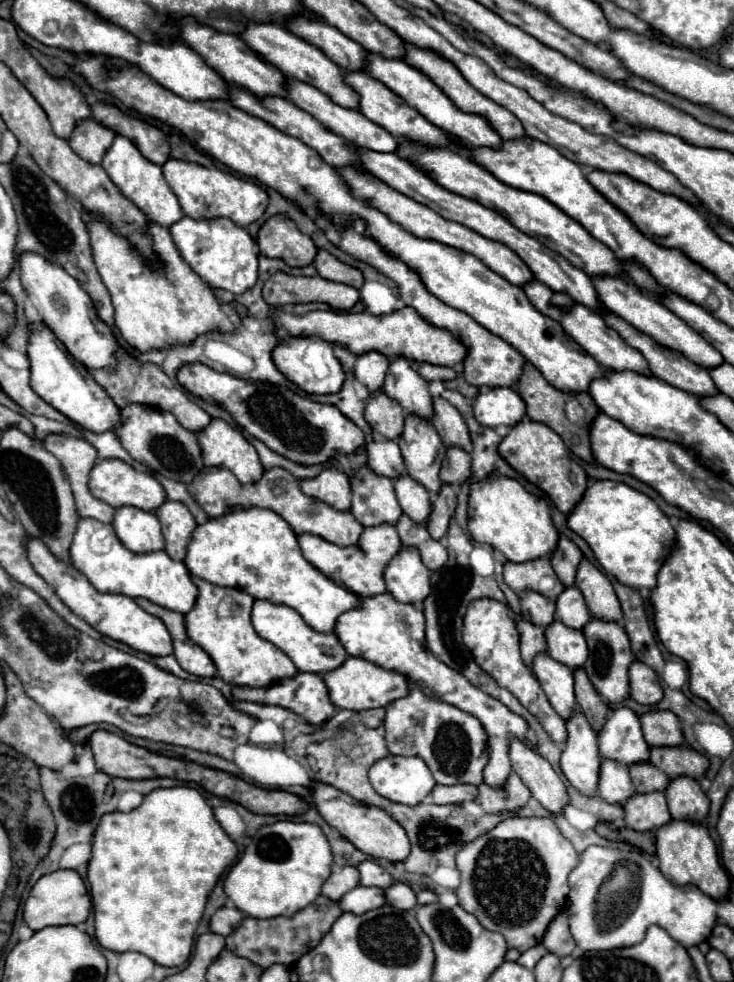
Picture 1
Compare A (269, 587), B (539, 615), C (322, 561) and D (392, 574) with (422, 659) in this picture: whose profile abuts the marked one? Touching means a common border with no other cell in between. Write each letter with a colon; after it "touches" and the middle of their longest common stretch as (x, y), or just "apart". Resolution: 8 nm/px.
A: touches (346, 611)
B: apart
C: touches (373, 595)
D: touches (402, 602)

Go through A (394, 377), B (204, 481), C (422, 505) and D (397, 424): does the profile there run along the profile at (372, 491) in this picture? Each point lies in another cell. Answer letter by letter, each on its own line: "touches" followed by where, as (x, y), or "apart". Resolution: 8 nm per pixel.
A: apart
B: touches (356, 519)
C: touches (397, 497)
D: apart

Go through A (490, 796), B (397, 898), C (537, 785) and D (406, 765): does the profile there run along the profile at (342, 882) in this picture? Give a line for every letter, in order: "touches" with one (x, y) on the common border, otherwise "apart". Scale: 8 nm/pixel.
A: apart
B: apart
C: apart
D: apart

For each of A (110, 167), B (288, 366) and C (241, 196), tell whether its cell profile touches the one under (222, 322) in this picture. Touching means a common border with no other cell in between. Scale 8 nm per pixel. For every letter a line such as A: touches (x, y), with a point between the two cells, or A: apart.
A: touches (159, 225)
B: apart
C: apart

